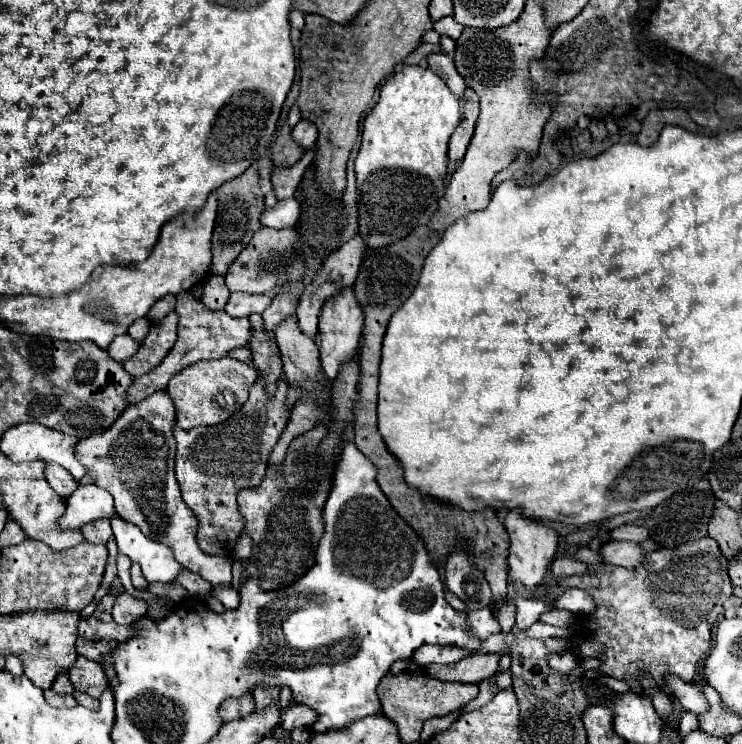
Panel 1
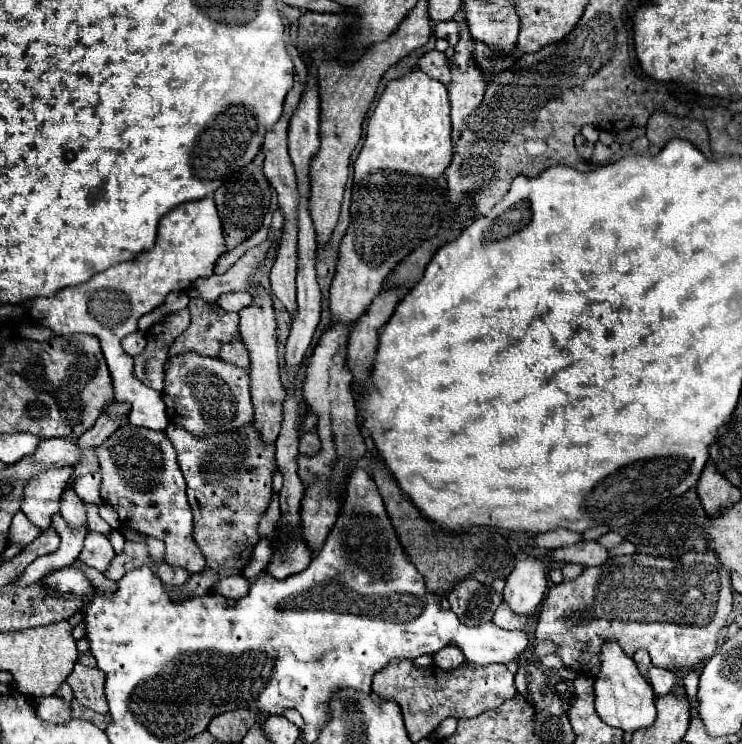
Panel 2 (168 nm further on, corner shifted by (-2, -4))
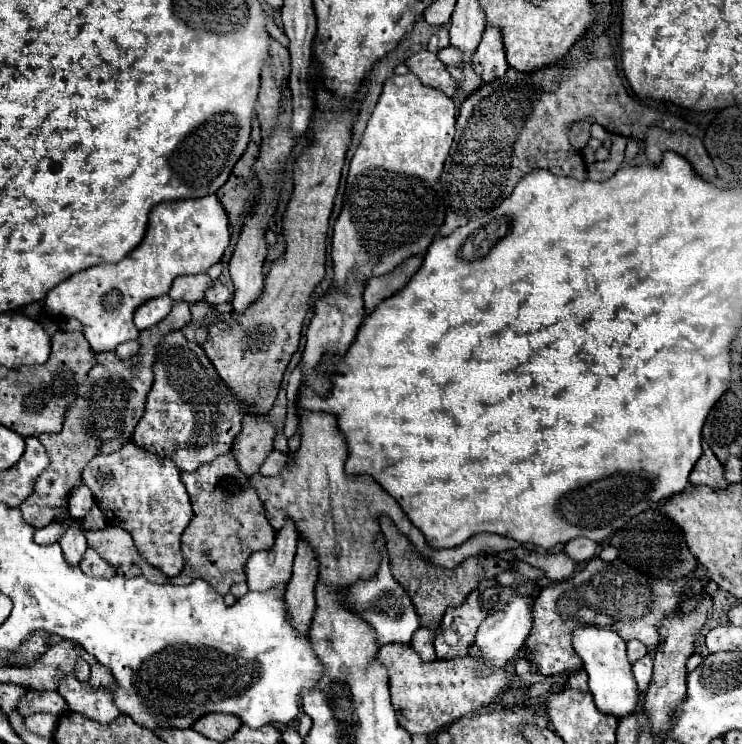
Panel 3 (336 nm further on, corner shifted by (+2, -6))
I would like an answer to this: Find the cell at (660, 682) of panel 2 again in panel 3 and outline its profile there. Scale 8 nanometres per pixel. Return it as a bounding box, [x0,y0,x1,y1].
[632,656,652,692]

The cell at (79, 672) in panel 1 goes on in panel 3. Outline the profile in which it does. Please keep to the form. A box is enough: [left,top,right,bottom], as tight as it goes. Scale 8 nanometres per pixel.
[58,674,120,724]

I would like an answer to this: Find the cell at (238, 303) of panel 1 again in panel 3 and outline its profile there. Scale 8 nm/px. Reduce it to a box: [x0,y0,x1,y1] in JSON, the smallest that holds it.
[206,282,232,306]

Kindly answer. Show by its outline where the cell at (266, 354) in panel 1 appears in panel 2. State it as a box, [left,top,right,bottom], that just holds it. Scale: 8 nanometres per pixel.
[240,286,286,444]

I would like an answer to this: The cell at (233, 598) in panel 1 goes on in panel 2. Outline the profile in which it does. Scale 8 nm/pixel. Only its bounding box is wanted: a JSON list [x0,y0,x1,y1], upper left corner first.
[214,576,250,600]

